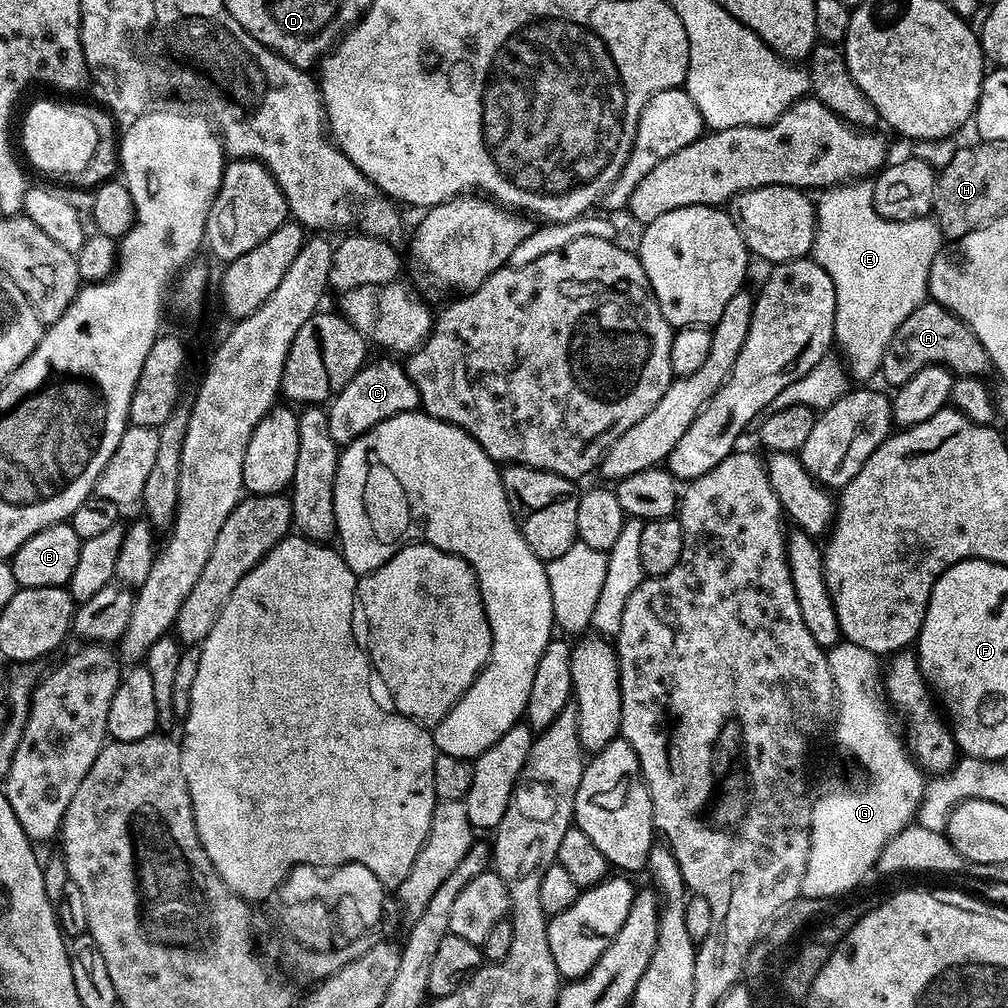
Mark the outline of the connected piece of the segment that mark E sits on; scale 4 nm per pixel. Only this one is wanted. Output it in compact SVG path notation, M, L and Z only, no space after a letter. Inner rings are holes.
M865 178L863 180L852 181L848 184L833 185L828 189L821 191L820 200L816 202L816 230L815 240L812 243L811 255L814 260L830 276L830 280L835 286L835 334L834 344L838 349L839 355L842 357L843 363L846 365L846 371L853 381L868 382L873 375L879 373L882 366L882 358L886 354L886 346L890 346L893 334L897 332L898 326L902 324L913 313L913 311L925 300L928 296L928 282L930 266L934 262L934 258L939 254L940 249L944 246L944 235L940 231L939 225L933 219L924 217L922 219L910 220L886 220L878 214L873 208L873 184L872 180Z

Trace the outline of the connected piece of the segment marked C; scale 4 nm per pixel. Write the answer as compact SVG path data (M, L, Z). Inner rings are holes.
M373 359L365 363L327 405L330 438L334 438L336 444L343 446L354 442L362 434L378 426L378 422L386 422L386 418L394 418L403 412L415 412L420 408L420 395L414 382L410 382L407 367L401 361L400 364L396 361L399 359L388 359L392 360Z

